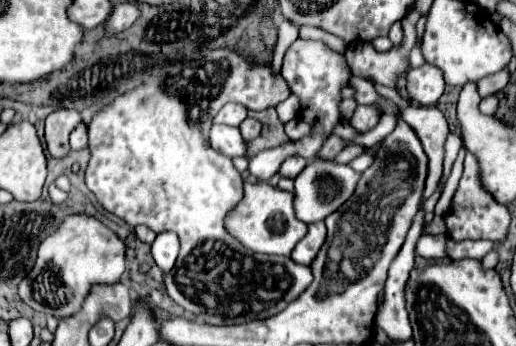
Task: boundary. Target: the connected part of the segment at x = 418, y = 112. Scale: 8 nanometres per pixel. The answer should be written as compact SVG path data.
M412 104L408 109L402 109L402 115L412 125L416 135L422 139L424 151L430 159L426 189L423 192L423 198L428 199L436 191L438 181L442 177L444 141L446 141L446 135L450 133L448 121L436 106L432 108Z

